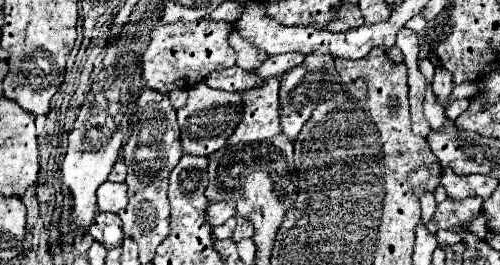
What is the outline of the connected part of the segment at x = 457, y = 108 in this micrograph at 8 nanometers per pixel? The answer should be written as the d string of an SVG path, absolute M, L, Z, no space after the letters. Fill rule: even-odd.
M462 98L462 100L454 100L454 104L446 110L446 116L448 116L450 120L456 120L456 118L468 108L468 104L470 104L470 100L466 100L466 98Z

